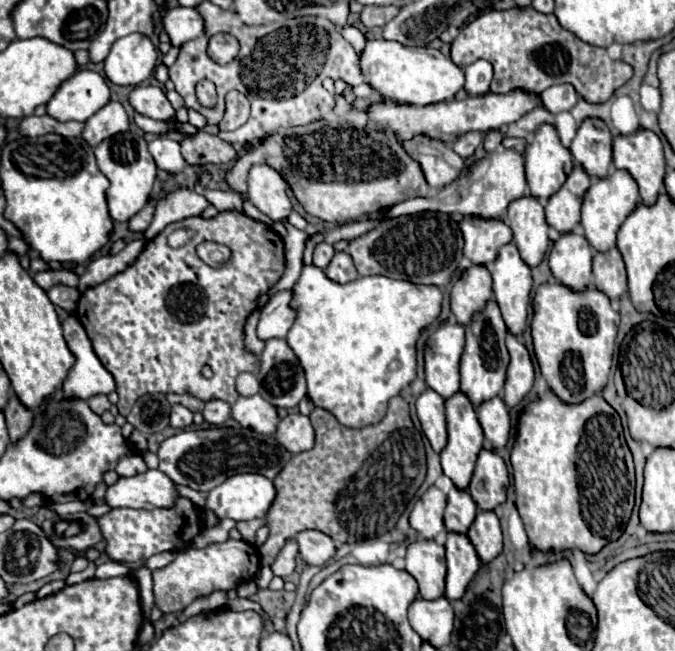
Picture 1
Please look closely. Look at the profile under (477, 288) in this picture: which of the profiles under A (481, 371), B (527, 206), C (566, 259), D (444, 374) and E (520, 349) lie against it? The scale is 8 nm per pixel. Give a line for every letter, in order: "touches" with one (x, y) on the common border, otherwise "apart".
A: touches (478, 310)
B: apart
C: apart
D: touches (457, 321)
E: apart

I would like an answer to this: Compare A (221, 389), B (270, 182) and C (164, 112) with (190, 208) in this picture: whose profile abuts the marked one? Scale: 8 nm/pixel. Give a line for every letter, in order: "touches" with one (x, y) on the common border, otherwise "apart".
A: touches (171, 223)
B: apart
C: apart

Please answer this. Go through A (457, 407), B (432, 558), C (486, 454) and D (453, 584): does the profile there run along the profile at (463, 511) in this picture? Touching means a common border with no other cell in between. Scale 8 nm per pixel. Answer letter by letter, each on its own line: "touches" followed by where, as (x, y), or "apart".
A: touches (459, 487)
B: apart
C: touches (473, 498)
D: touches (456, 531)

